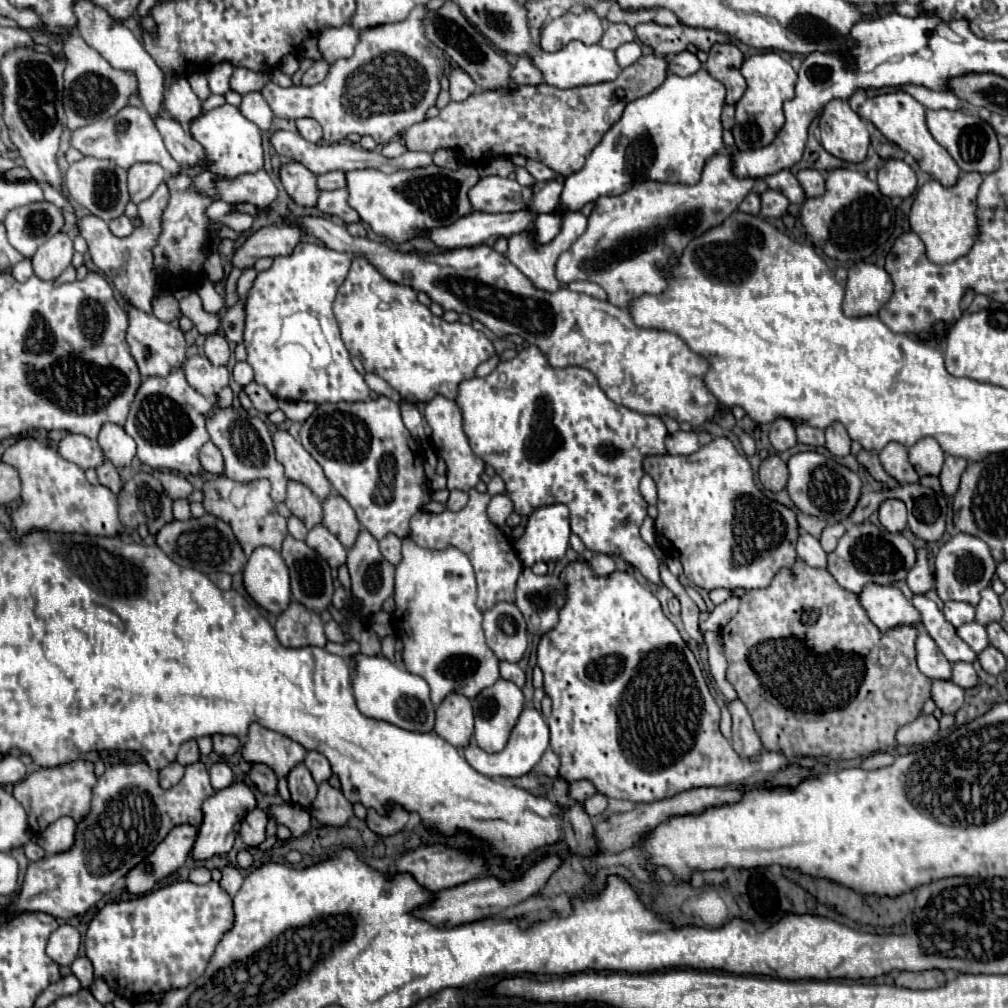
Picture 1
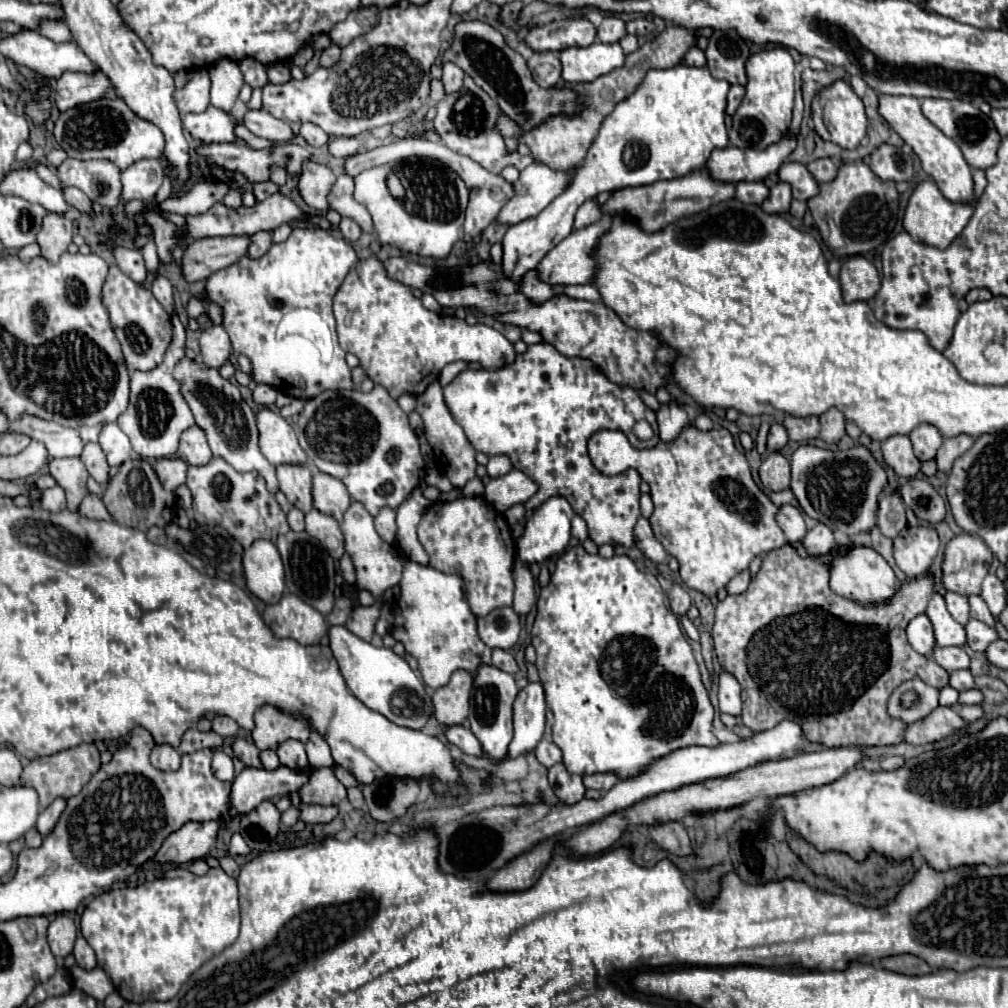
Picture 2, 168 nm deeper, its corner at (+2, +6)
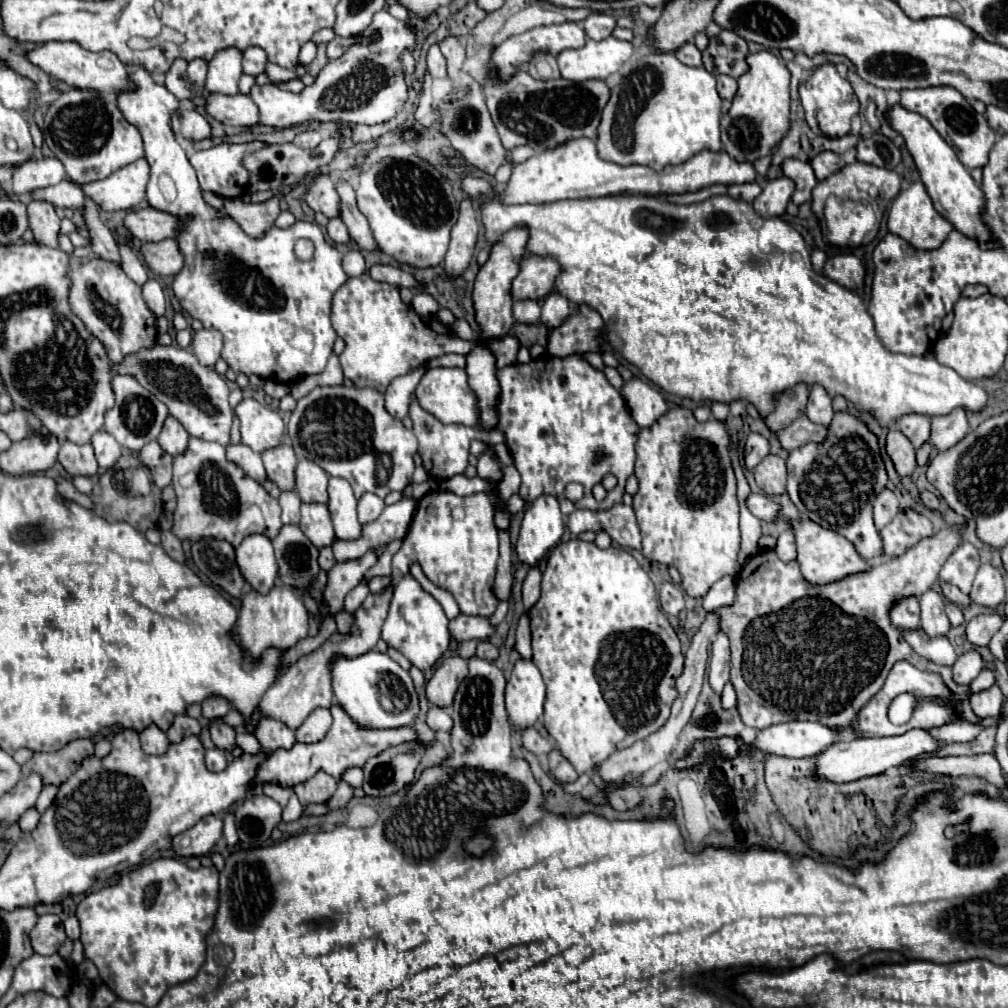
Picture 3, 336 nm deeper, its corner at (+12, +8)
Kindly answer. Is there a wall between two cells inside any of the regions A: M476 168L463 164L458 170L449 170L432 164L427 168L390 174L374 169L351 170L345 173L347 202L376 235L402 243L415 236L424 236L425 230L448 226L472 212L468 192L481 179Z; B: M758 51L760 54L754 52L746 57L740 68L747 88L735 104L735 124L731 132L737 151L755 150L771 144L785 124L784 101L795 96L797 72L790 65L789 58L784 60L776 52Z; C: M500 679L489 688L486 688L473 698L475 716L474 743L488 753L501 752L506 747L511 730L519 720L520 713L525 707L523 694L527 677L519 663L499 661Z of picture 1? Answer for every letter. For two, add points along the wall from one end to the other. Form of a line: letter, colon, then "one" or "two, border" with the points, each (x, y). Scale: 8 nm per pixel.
A: one
B: one
C: two, border (501, 676), (503, 679), (512, 681), (521, 689)

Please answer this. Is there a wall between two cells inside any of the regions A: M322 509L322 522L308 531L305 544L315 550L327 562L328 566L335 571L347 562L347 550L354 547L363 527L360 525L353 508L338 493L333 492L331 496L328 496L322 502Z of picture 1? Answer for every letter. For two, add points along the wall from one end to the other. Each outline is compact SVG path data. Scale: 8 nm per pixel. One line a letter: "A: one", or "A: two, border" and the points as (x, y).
A: two, border (320, 523), (334, 536), (347, 549)

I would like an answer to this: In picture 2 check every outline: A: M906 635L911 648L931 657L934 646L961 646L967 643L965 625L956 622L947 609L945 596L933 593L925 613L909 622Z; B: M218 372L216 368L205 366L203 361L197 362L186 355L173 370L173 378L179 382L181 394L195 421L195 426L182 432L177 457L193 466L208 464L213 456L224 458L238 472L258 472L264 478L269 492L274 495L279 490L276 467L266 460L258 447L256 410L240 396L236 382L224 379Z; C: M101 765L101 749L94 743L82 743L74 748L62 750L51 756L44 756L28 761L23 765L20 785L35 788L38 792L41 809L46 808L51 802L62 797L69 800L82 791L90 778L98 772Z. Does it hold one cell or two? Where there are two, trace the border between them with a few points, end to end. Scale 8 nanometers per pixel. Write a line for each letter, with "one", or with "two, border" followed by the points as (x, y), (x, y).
A: two, border (925, 612), (932, 626), (937, 644)
B: two, border (195, 425), (203, 432), (209, 445), (209, 450), (213, 455)
C: one

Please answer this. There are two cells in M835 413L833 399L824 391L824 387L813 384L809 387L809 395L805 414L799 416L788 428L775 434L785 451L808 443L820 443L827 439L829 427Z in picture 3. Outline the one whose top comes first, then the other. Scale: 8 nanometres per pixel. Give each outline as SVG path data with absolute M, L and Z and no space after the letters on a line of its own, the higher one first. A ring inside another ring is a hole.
M813 384L813 386L809 387L805 415L814 424L830 427L835 416L833 399L824 391L824 387L820 387L818 384Z
M802 414L788 428L775 434L774 438L780 438L780 444L786 448L786 452L789 452L804 444L820 443L827 439L828 434L829 427L814 424Z

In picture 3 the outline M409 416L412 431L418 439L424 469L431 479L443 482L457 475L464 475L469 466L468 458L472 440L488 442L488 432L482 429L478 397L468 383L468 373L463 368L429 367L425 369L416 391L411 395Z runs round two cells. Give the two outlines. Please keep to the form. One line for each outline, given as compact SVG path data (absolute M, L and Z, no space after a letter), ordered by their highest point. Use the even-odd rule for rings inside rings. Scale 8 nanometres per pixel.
M426 368L425 374L422 376L418 386L416 386L416 391L414 391L413 395L416 395L417 400L420 401L420 406L438 418L442 424L460 424L482 429L478 397L470 388L468 373L463 368Z
M411 395L409 416L413 424L412 431L419 442L418 453L421 454L424 469L431 479L438 480L440 483L453 476L464 475L466 467L469 466L468 458L471 455L469 446L472 440L488 442L488 438L490 438L488 432L484 432L484 429L471 428L460 424L442 424L438 418L420 406L420 401L417 400L416 395Z

